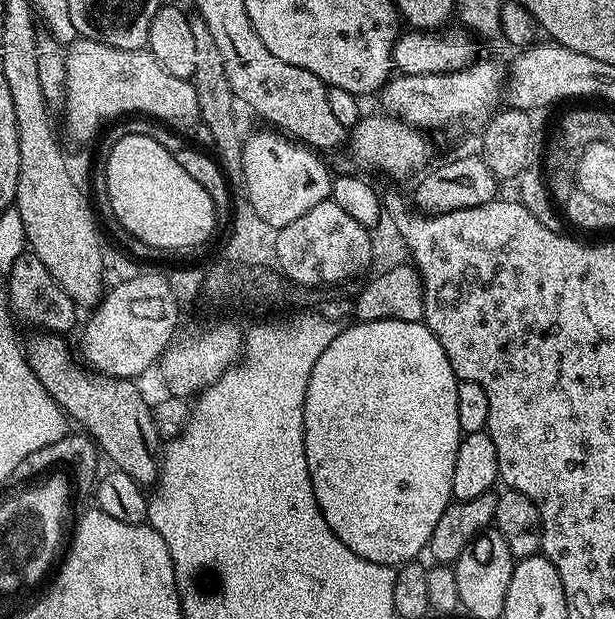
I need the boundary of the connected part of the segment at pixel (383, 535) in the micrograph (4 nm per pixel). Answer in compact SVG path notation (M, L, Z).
M359 321L348 329L340 328L335 334L333 343L321 351L321 359L313 363L313 375L309 375L307 394L305 395L305 411L303 412L303 438L305 439L305 455L309 463L309 479L313 483L315 498L319 510L323 513L325 523L361 559L398 567L416 560L419 552L428 548L433 527L437 527L437 519L447 510L453 498L453 463L457 459L457 447L461 440L461 430L457 419L457 387L453 367L445 355L439 340L427 330L422 321Z

